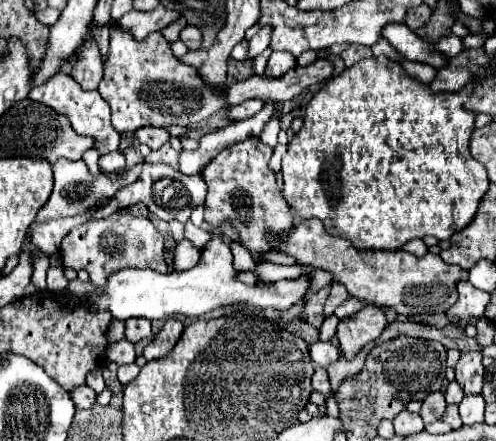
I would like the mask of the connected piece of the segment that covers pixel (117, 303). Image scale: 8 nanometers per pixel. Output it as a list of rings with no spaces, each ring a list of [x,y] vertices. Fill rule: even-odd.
[[[212,237],[202,249],[202,257],[196,267],[172,273],[156,273],[152,269],[118,271],[110,277],[106,289],[90,295],[90,299],[98,309],[102,311],[110,309],[114,319],[126,321],[130,317],[146,317],[152,321],[168,315],[202,317],[208,311],[234,303],[246,303],[258,309],[286,311],[292,305],[300,303],[308,293],[308,289],[310,289],[310,275],[300,275],[296,279],[282,279],[274,283],[258,281],[256,285],[246,285],[238,281],[238,271],[234,269],[230,247],[220,237]]]

